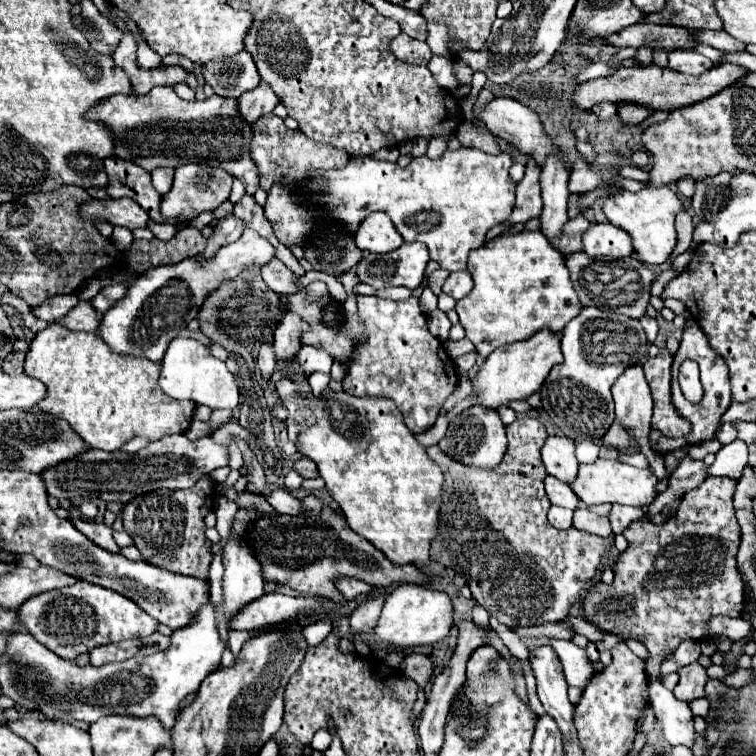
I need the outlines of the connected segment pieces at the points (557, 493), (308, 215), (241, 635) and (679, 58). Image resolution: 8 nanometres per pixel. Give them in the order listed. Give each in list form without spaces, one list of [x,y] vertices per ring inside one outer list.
[[[545,476],[545,490],[547,490],[551,504],[571,508],[571,510],[577,508],[577,502],[579,502],[577,494],[573,494],[573,490],[565,482],[557,480],[555,476]]]
[[[465,148],[459,150],[445,150],[437,160],[429,160],[427,156],[411,160],[405,168],[399,168],[391,162],[377,162],[369,156],[351,158],[349,164],[341,170],[329,170],[329,172],[317,172],[317,180],[321,180],[319,194],[311,198],[311,206],[299,204],[289,192],[281,186],[273,186],[265,204],[265,216],[273,224],[275,236],[285,246],[301,244],[311,230],[321,222],[321,218],[333,218],[339,220],[349,232],[355,232],[361,224],[361,220],[375,210],[383,210],[389,214],[393,224],[397,226],[397,232],[405,238],[405,242],[423,242],[429,248],[429,258],[435,260],[441,268],[455,272],[467,268],[467,256],[469,250],[475,250],[483,244],[485,232],[497,226],[499,222],[505,222],[515,206],[515,182],[509,176],[509,168],[513,164],[513,158],[509,152],[501,154],[487,154],[481,150]]]
[[[229,632],[229,650],[233,652],[235,660],[239,660],[239,652],[245,646],[247,638],[251,638],[249,632]]]
[[[675,50],[675,52],[669,52],[669,68],[677,70],[677,72],[683,72],[683,74],[693,74],[693,76],[701,76],[703,72],[711,70],[715,64],[693,52],[693,50]]]

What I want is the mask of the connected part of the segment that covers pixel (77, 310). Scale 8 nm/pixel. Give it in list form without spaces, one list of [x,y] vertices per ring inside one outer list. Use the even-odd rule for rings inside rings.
[[[79,300],[79,304],[63,320],[59,320],[59,322],[63,326],[67,326],[69,330],[97,332],[99,324],[101,324],[101,316],[103,314],[97,314],[97,310],[93,308],[93,304],[89,300]]]

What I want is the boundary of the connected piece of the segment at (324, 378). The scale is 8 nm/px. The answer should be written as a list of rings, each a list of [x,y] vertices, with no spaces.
[[[315,372],[315,374],[311,374],[309,378],[309,386],[311,386],[311,390],[313,390],[313,396],[317,396],[317,398],[323,398],[323,392],[325,392],[325,388],[327,388],[327,384],[329,384],[329,374],[321,374],[321,372]]]

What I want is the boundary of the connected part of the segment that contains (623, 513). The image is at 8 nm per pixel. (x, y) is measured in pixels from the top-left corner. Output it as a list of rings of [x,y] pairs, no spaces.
[[[613,504],[613,510],[609,514],[613,534],[621,534],[625,528],[629,528],[633,522],[637,522],[641,518],[643,518],[643,510],[641,508],[623,506],[623,504]]]

